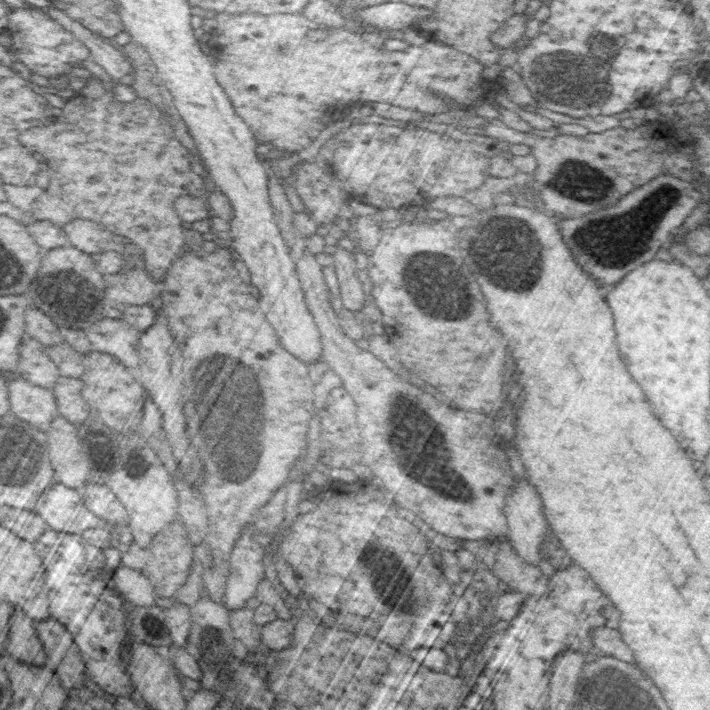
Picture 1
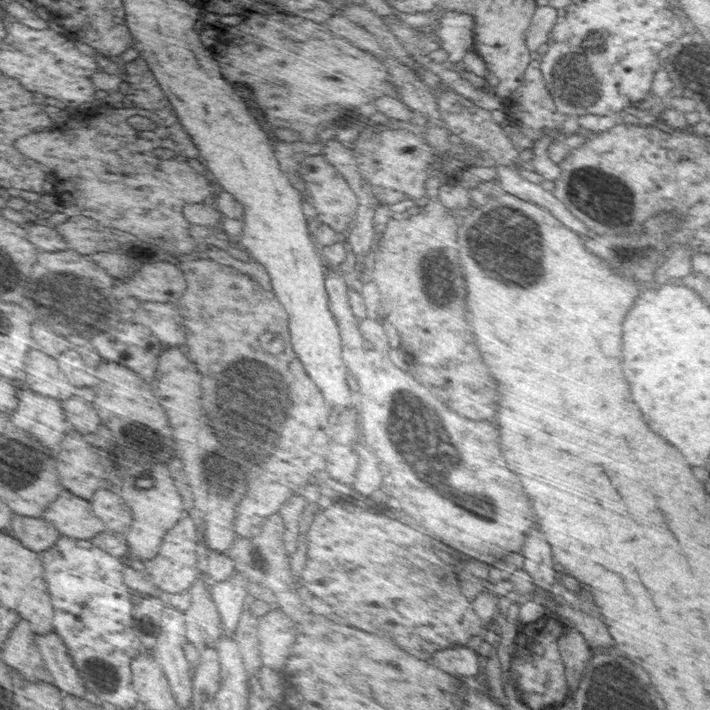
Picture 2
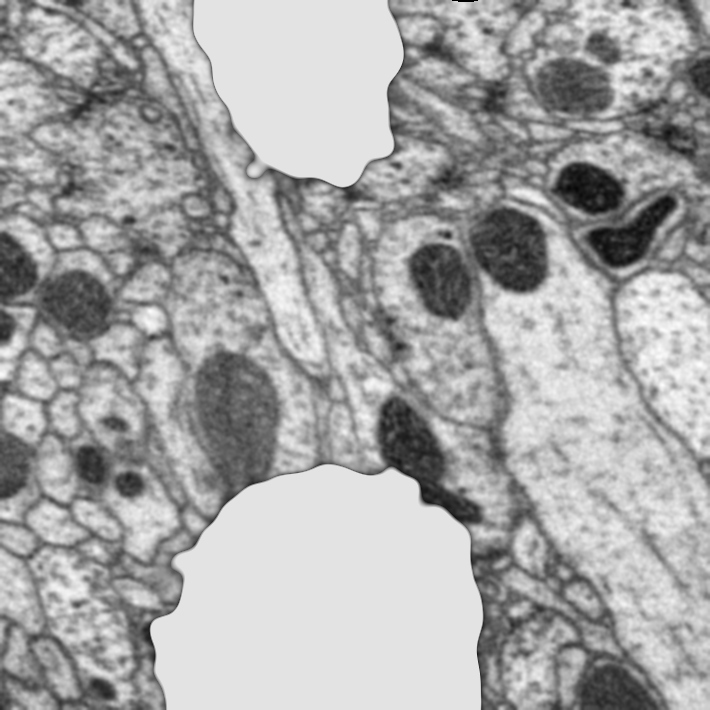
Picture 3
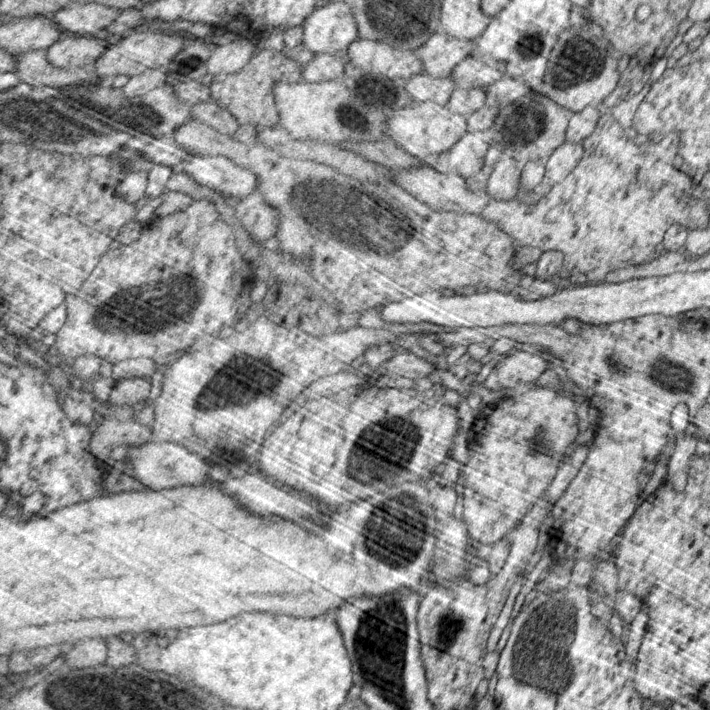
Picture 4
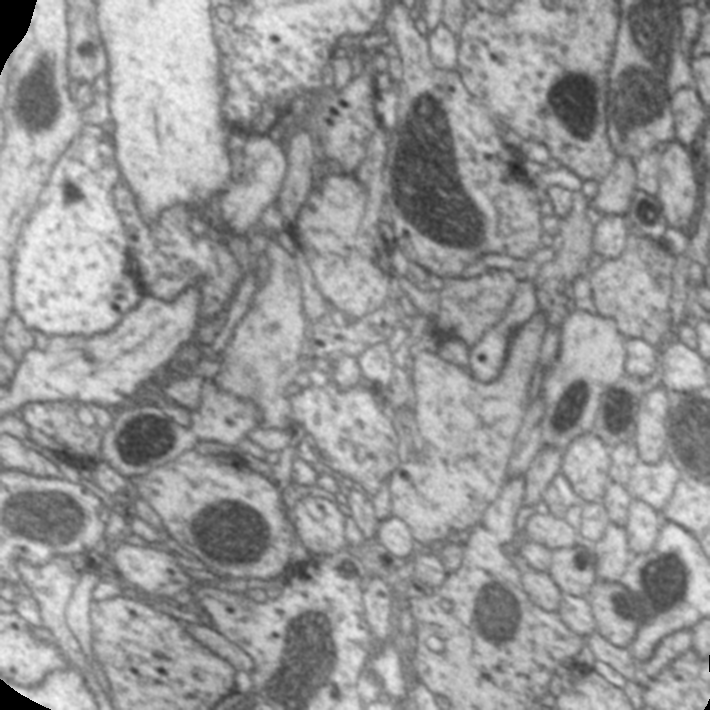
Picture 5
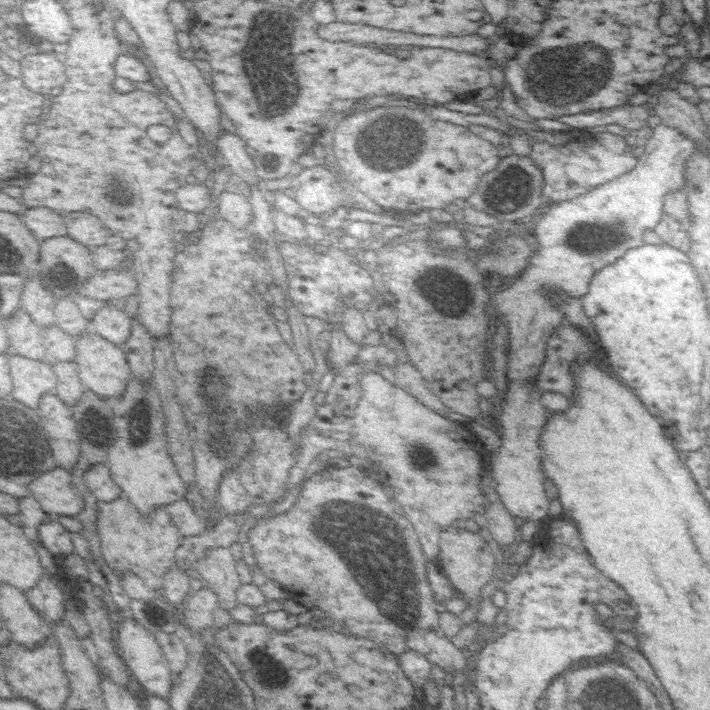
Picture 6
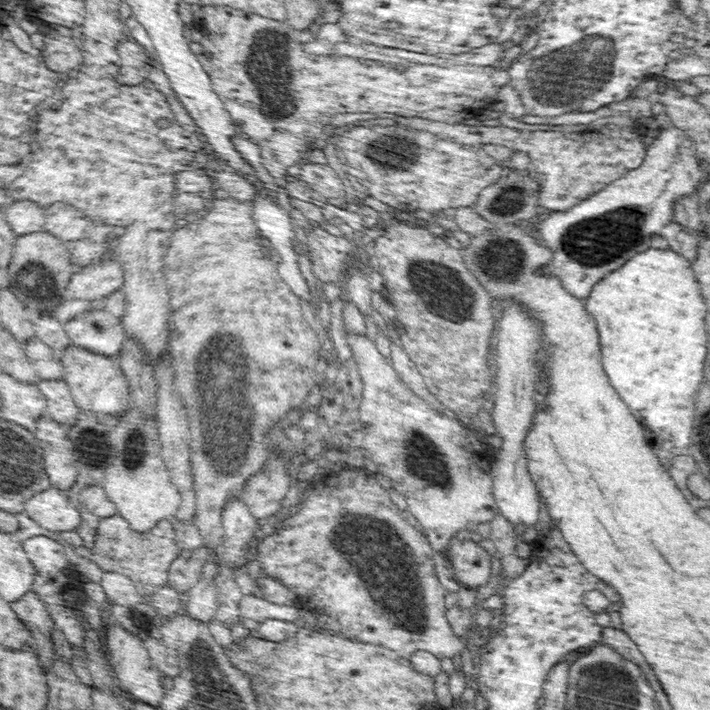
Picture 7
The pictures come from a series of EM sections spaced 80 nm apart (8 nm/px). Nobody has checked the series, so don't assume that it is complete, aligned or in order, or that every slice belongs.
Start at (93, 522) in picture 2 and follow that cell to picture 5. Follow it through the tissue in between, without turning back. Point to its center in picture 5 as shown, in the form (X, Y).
(683, 367)

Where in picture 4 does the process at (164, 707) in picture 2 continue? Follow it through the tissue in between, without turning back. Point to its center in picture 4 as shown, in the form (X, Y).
(143, 50)

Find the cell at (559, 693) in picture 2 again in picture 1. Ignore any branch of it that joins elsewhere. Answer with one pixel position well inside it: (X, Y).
(519, 662)

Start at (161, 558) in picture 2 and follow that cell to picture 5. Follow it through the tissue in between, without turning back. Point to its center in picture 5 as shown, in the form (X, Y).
(634, 289)

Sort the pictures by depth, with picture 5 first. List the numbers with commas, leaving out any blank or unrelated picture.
5, 6, 7, 4, 1, 3, 2

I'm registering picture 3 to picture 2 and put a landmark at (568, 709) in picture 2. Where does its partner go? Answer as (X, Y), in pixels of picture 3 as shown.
(566, 709)

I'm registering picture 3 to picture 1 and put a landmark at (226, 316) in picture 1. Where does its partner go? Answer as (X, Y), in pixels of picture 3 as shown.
(227, 311)

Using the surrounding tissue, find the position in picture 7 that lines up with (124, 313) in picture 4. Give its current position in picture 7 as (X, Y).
(402, 595)

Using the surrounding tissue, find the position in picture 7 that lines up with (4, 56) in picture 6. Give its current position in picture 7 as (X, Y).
(17, 34)

